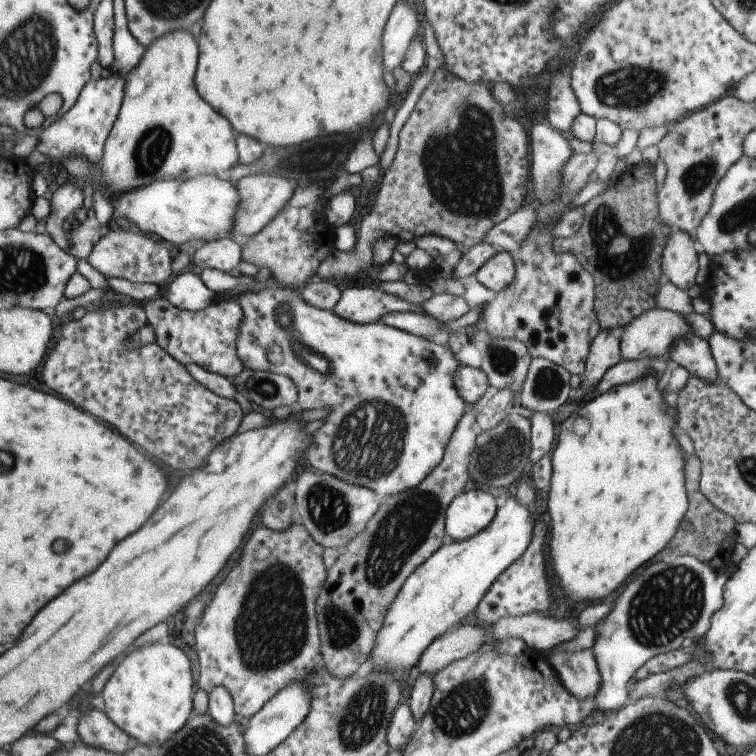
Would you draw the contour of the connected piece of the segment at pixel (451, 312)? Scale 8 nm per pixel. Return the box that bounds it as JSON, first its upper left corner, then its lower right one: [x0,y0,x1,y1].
[415,294,469,323]

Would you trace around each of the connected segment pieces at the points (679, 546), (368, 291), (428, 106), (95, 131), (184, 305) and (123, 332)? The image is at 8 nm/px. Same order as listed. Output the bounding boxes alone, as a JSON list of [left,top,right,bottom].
[[668,455,736,570],[332,287,415,325],[316,76,530,283],[35,73,124,166],[165,270,215,311],[41,302,243,470]]

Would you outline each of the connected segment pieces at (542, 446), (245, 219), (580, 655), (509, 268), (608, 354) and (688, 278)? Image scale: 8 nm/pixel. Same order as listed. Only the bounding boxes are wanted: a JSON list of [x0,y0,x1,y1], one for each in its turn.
[[528,411,553,464],[229,173,296,238],[548,648,601,701],[474,251,514,293],[573,329,619,403],[660,231,697,290]]

